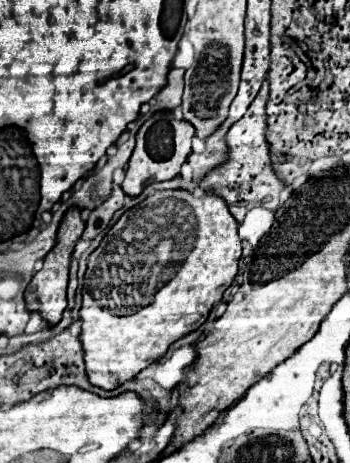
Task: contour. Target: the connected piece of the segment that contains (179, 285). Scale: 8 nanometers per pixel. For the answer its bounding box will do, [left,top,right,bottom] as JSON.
[80,190,242,390]

